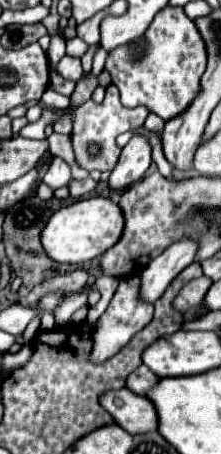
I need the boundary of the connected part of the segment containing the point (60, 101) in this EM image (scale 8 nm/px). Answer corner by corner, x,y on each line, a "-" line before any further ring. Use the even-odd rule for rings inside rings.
47,88
41,98
46,106
65,109
70,105
70,97
60,95
51,88

